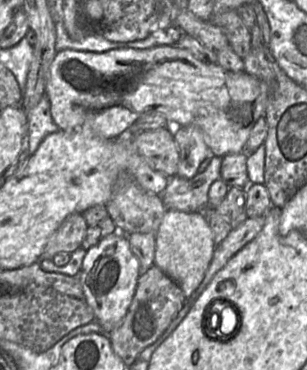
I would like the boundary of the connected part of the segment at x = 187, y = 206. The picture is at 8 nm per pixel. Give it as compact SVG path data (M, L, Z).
M216 156L210 161L209 166L203 172L198 173L193 178L184 179L178 176L170 177L166 188L159 194L166 210L193 213L209 205L208 191L211 184L221 178L221 164L222 157Z

